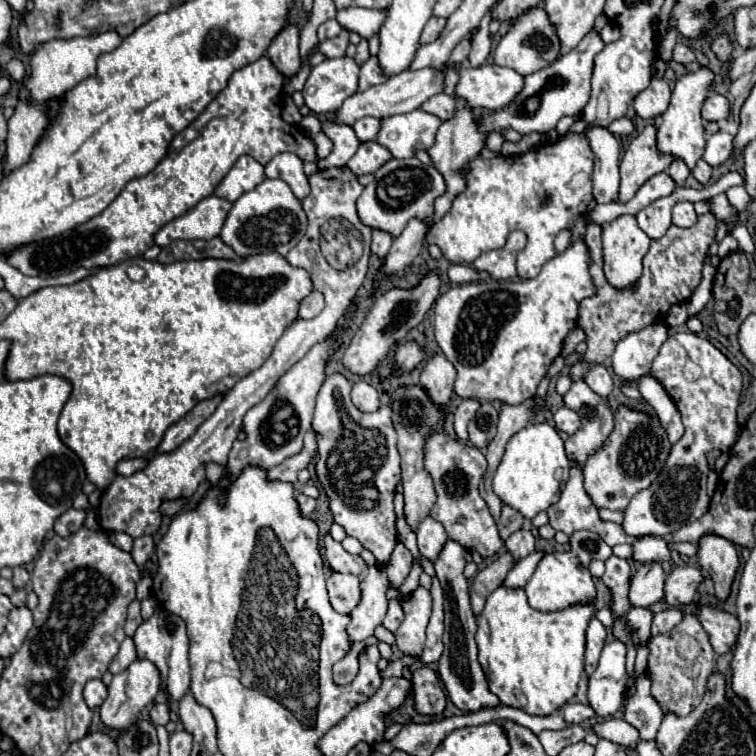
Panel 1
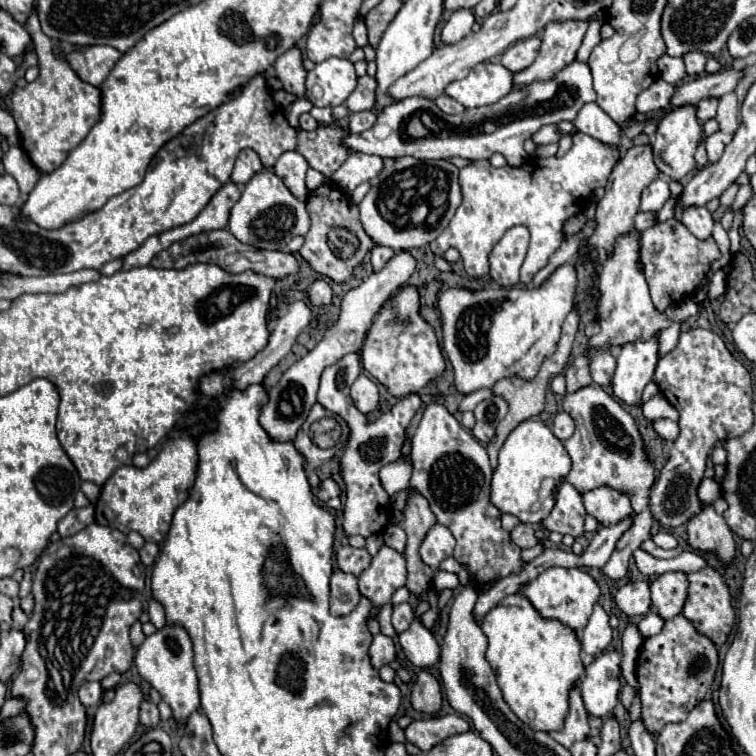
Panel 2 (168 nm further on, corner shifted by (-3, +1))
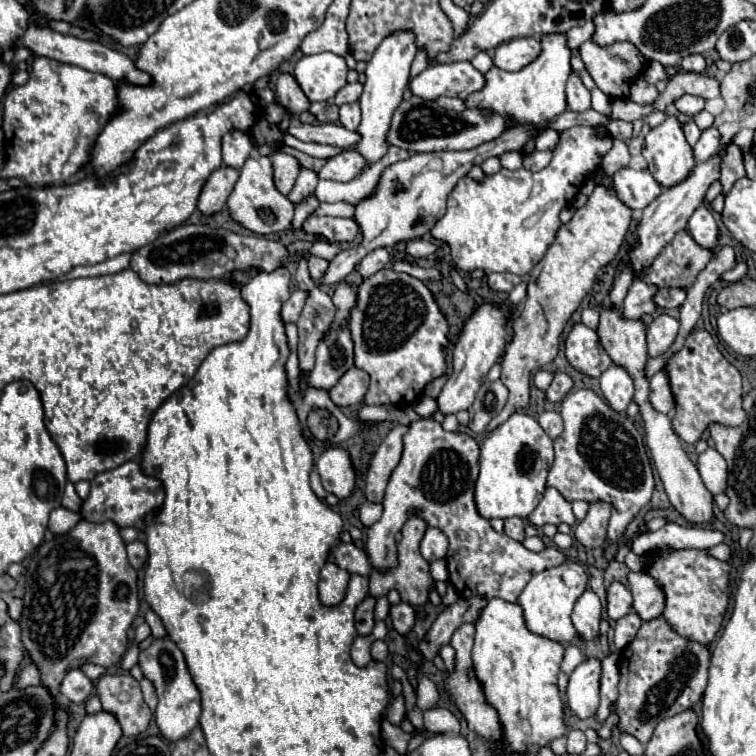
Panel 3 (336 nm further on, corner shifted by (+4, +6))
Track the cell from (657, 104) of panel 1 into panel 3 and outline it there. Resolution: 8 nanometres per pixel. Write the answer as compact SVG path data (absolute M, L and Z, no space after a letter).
M636 80L634 86L630 86L628 98L636 104L652 104L658 98L658 92L656 92L654 84L648 84L644 80Z

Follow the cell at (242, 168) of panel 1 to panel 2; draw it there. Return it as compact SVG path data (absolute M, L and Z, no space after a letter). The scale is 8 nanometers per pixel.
M243 149L239 153L239 157L237 157L237 161L235 161L235 169L231 173L231 181L241 187L241 185L249 183L249 179L253 175L257 175L257 171L263 171L259 155L253 149Z

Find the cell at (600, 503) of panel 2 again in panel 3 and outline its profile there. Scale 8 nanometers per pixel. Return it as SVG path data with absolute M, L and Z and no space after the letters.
M594 502L590 504L590 510L586 518L576 526L574 536L576 540L586 546L588 550L600 548L606 540L606 526L610 518L610 506L604 502Z

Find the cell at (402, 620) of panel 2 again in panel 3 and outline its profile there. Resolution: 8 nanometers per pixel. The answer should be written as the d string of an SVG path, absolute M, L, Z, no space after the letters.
M400 602L396 606L390 608L390 618L392 618L392 624L394 624L394 630L398 634L408 634L414 624L416 624L416 612L410 604L406 602Z

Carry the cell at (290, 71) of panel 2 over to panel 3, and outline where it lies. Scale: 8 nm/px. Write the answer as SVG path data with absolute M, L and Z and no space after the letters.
M280 74L276 82L276 98L278 104L288 110L292 116L300 116L310 108L310 100L302 92L302 88L296 84L294 76L290 74Z

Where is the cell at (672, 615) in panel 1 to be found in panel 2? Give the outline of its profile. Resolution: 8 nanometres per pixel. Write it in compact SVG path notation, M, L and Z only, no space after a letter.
M649 611L649 613L639 621L639 631L641 631L643 637L651 637L651 635L657 635L663 625L665 625L665 619L661 619L655 611Z

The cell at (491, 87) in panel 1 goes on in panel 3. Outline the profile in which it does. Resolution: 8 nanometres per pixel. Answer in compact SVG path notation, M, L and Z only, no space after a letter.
M452 62L450 66L446 64L430 64L424 72L420 72L416 78L410 80L410 90L418 98L426 100L436 100L440 96L456 96L456 98L466 98L472 92L478 92L484 86L484 76L470 64L470 62Z

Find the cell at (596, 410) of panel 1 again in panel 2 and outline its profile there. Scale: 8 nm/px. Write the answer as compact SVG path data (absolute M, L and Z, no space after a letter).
M587 385L575 393L567 393L563 399L563 409L575 419L575 425L577 425L575 433L567 441L563 441L567 453L573 461L573 467L571 467L569 475L565 477L565 481L575 485L579 493L595 489L599 485L609 485L613 489L619 489L619 491L631 495L633 527L619 539L611 559L603 567L603 573L609 579L617 581L627 575L629 559L631 559L633 551L643 541L652 539L657 546L666 550L678 546L677 539L671 533L660 531L656 535L651 534L653 519L651 519L651 513L647 507L647 495L655 481L655 467L649 461L647 453L643 451L643 439L637 431L633 417L601 387Z

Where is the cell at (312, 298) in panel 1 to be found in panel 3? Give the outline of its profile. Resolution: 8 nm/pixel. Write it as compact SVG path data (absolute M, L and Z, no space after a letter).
M308 256L308 268L310 268L312 278L318 282L318 280L324 276L326 268L328 268L328 260L318 258L318 256Z

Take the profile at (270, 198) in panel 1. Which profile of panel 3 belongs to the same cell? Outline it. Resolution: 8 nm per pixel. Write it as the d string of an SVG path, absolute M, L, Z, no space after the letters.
M252 154L240 168L240 178L234 186L234 192L228 198L228 210L236 222L256 234L274 234L290 228L294 216L294 204L282 196L272 182L272 162L268 156Z

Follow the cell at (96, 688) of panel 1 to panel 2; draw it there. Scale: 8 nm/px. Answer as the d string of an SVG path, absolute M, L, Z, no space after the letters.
M87 681L81 685L79 689L79 699L85 707L93 707L93 705L99 705L101 699L103 699L103 687L99 681Z

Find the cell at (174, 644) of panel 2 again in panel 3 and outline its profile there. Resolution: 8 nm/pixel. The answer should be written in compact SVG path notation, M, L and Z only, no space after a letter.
M160 638L150 644L144 652L140 652L138 660L144 676L154 684L156 694L158 694L158 706L156 706L156 726L168 742L178 742L178 738L186 738L190 730L198 726L202 706L200 706L200 694L196 684L192 682L192 676L188 674L186 660L180 652L180 648L170 640L170 638Z

